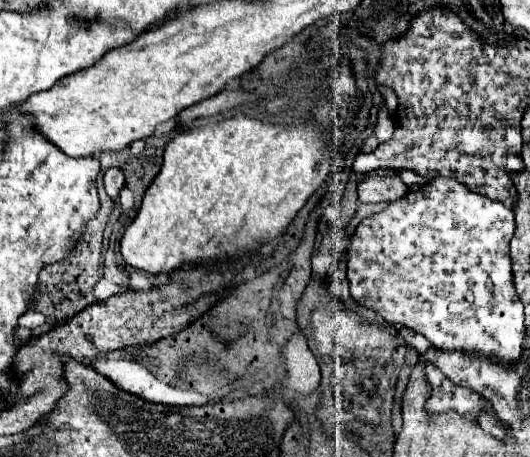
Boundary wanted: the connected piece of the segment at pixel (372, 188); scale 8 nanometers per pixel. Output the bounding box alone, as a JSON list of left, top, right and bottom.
[357,176,407,202]

